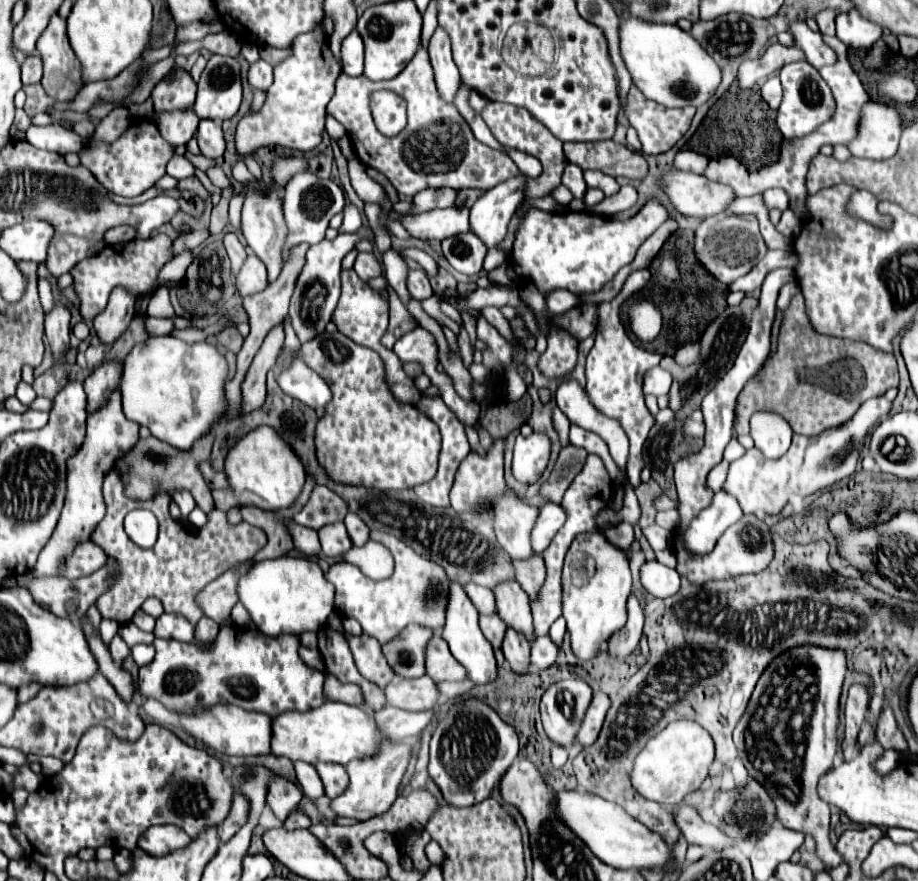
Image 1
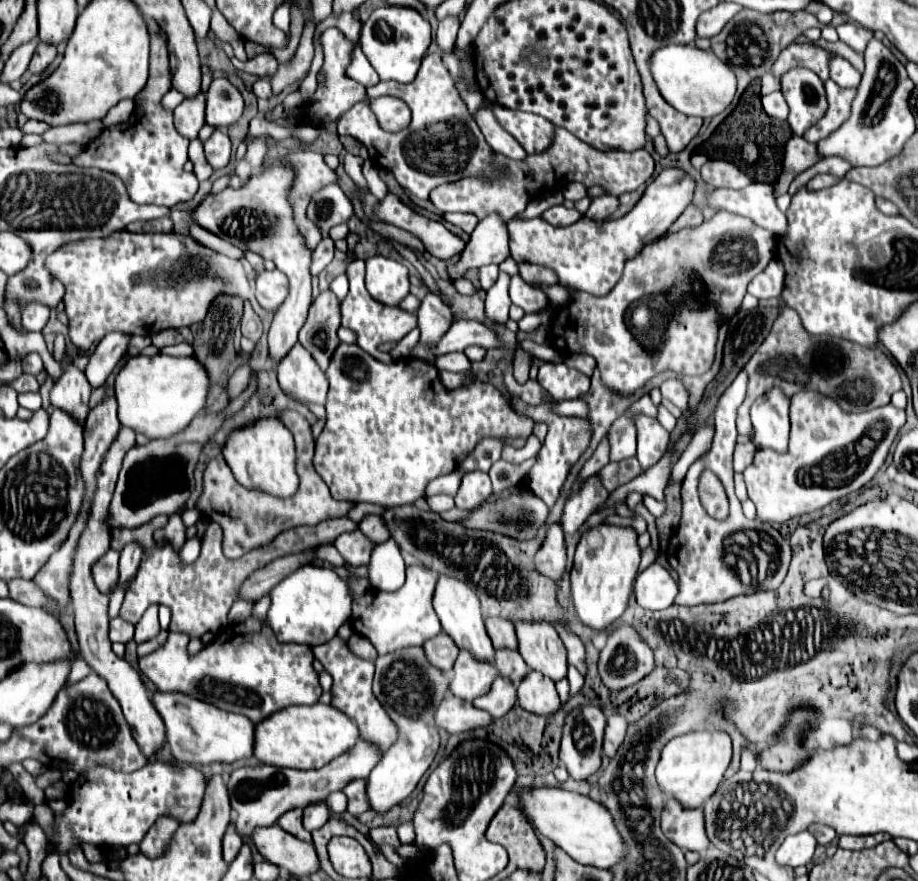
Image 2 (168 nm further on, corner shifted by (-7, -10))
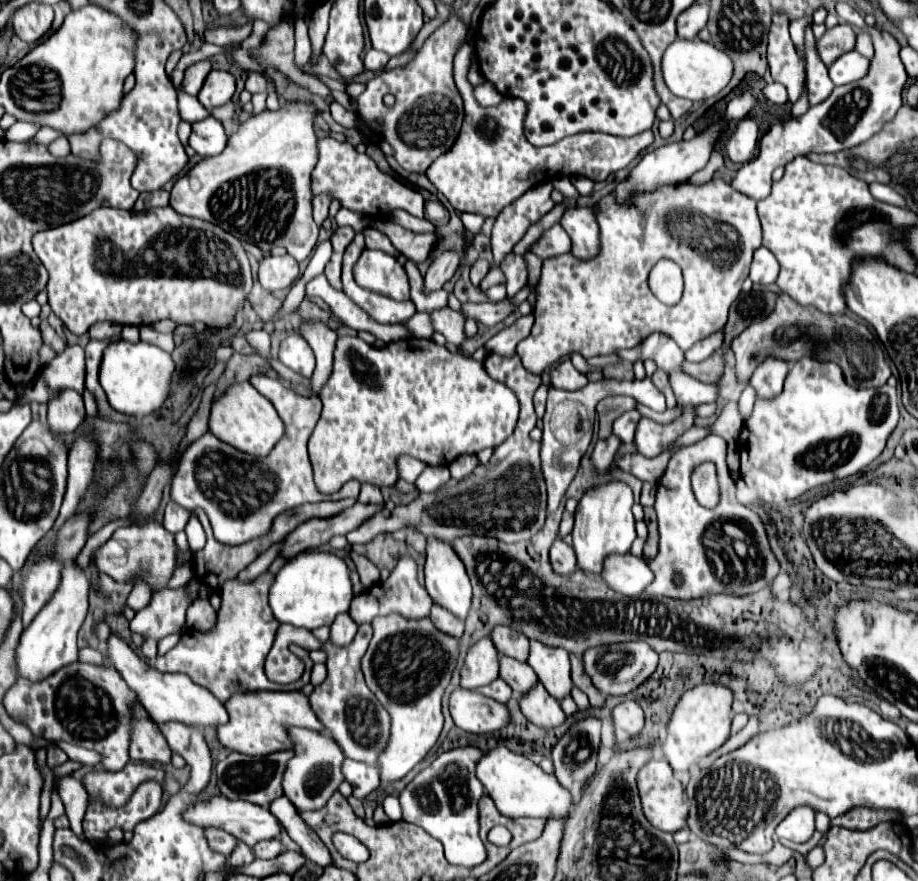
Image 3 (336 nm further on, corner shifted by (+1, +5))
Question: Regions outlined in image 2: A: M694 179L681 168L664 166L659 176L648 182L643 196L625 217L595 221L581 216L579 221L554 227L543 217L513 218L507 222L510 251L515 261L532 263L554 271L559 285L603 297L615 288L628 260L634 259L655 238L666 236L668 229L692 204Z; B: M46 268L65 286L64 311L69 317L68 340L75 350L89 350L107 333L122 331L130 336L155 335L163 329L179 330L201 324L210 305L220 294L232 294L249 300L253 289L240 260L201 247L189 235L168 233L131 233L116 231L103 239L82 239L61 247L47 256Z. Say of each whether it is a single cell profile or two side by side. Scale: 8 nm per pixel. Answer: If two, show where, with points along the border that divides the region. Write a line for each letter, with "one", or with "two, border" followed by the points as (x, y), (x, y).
A: one
B: one

